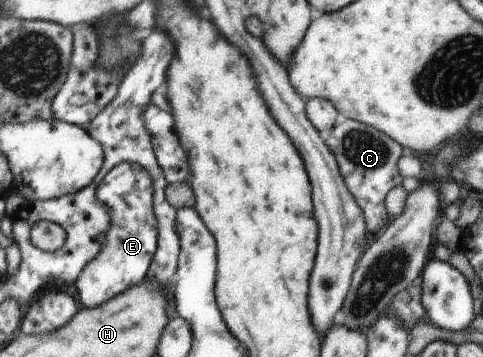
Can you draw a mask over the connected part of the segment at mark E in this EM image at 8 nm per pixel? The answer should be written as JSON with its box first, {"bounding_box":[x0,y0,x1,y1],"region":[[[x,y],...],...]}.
{"bounding_box":[74,162,159,308],"region":[[[124,162],[118,164],[103,179],[97,190],[99,202],[105,206],[111,227],[101,252],[93,258],[74,283],[83,306],[97,308],[107,300],[137,286],[150,272],[151,263],[158,250],[159,225],[155,216],[155,183],[144,166]]]}

